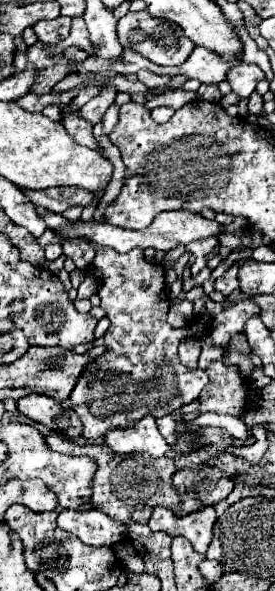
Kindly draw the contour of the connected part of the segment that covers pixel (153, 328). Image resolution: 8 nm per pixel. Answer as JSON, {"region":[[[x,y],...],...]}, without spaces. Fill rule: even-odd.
{"region":[[[91,241],[89,245],[95,249],[91,267],[101,273],[97,295],[111,325],[103,337],[105,353],[87,363],[69,401],[83,421],[83,437],[95,441],[113,429],[137,425],[147,413],[165,417],[181,405],[195,401],[209,379],[201,369],[187,369],[177,359],[177,347],[183,339],[205,335],[209,327],[201,319],[181,329],[167,325],[169,299],[165,293],[165,269],[159,263],[149,263],[143,249],[117,253]]]}

